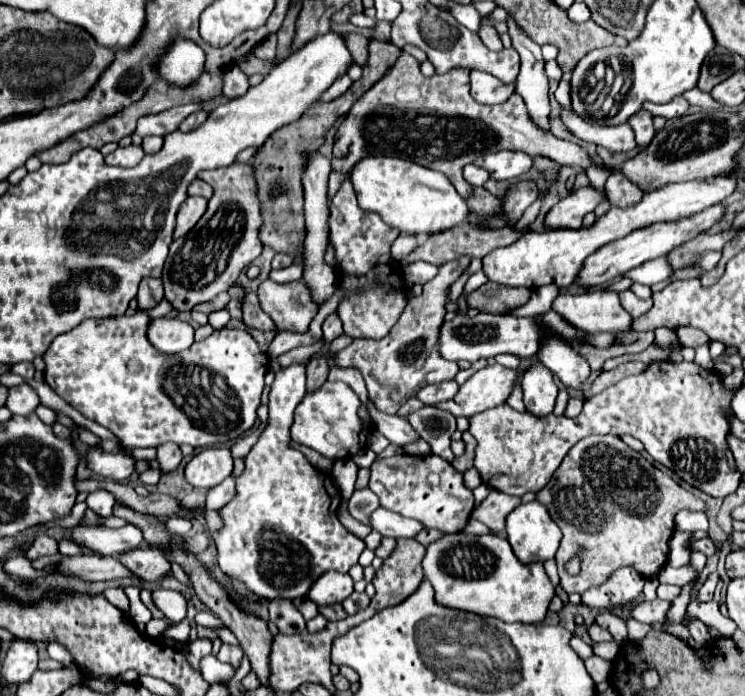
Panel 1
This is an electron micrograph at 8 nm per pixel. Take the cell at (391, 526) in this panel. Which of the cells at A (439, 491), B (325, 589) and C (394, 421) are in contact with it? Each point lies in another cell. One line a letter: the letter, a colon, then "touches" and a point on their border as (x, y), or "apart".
A: touches (403, 516)
B: apart
C: apart

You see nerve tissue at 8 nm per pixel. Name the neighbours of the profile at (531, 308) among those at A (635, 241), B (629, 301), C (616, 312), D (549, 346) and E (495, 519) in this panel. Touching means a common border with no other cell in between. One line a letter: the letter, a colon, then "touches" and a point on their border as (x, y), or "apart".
A: apart
B: apart
C: touches (554, 300)
D: apart
E: apart

